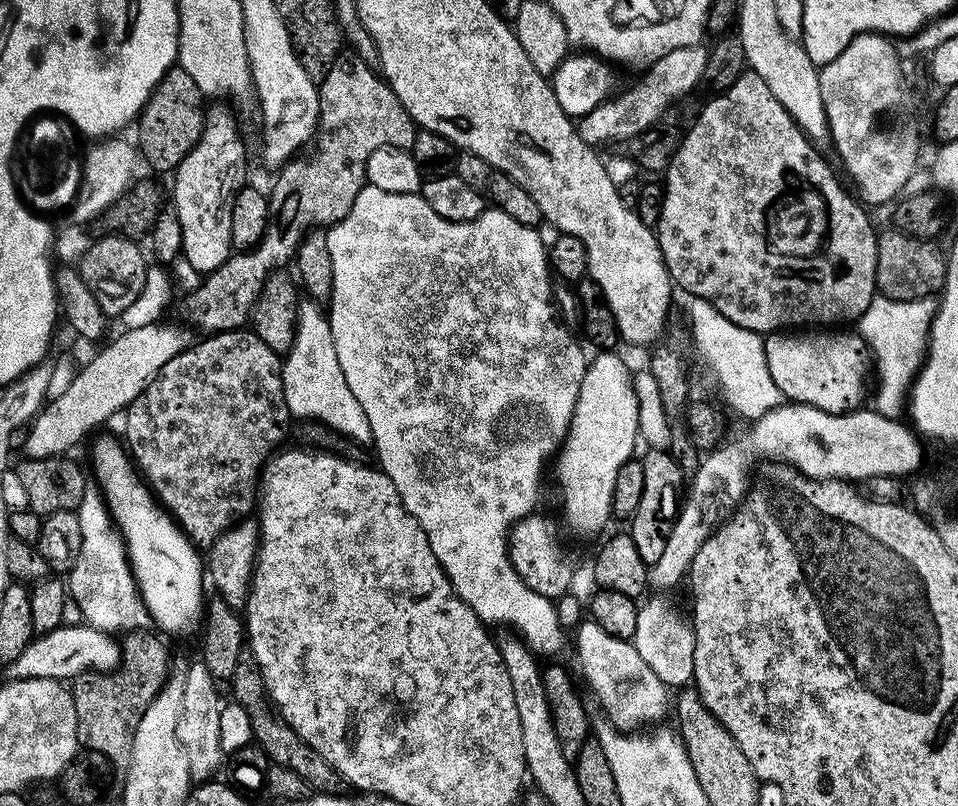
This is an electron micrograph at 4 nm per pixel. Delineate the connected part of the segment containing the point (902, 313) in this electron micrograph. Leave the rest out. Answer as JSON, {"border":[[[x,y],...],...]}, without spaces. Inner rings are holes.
{"border":[[[878,294],[872,300],[867,315],[859,321],[859,335],[864,337],[871,355],[875,358],[874,372],[875,375],[876,372],[878,374],[878,392],[872,406],[885,417],[899,419],[903,408],[905,411],[911,386],[926,356],[928,333],[931,331],[931,320],[937,307],[935,299],[930,296],[904,303],[888,300]],[[880,315],[883,317],[882,322],[875,324],[874,320]]]}

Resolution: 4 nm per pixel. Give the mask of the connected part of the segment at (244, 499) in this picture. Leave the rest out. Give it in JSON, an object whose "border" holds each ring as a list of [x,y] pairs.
{"border":[[[252,330],[220,331],[217,334],[208,334],[203,337],[202,344],[193,343],[191,347],[180,352],[176,357],[170,358],[160,373],[145,386],[131,405],[126,409],[123,443],[134,461],[141,477],[150,485],[151,491],[158,497],[159,503],[171,514],[177,524],[184,531],[184,535],[196,547],[207,550],[223,532],[239,523],[247,514],[250,504],[254,502],[254,492],[248,489],[248,483],[261,475],[269,454],[277,447],[276,443],[284,436],[284,427],[290,421],[290,413],[286,406],[284,387],[280,381],[280,368],[278,367],[278,354],[266,346]]]}

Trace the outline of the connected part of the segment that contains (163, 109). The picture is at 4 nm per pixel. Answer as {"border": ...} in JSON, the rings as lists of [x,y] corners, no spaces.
{"border":[[[179,66],[169,68],[136,120],[136,127],[138,126],[136,144],[146,166],[170,172],[179,165],[186,153],[194,147],[202,130],[203,119],[197,112],[202,103],[204,103],[203,96],[197,90],[197,84],[190,74]]]}

